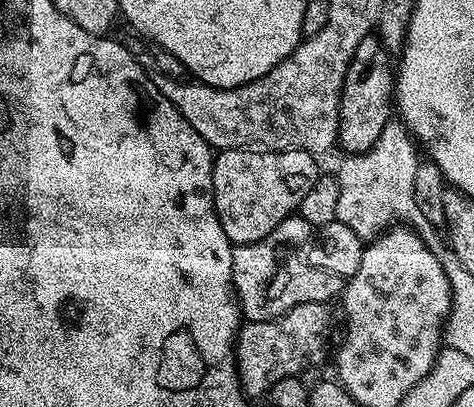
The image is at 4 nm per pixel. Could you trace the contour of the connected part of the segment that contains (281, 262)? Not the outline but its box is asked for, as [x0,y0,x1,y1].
[232,215,344,321]

